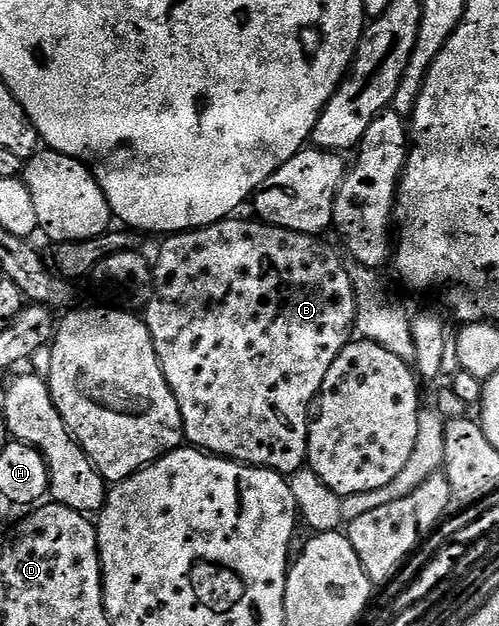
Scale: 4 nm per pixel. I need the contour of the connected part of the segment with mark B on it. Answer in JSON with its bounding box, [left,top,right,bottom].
[145,219,355,475]

